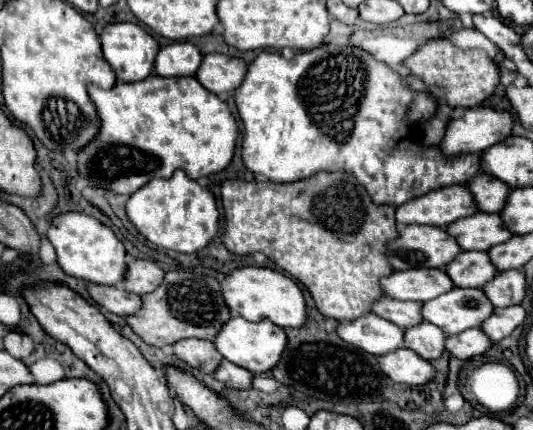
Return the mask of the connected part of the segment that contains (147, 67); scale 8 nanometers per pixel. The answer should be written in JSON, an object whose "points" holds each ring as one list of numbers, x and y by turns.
{"points":[[112,23,106,25,102,35,102,53,112,65,120,81,140,81,152,75,156,51,160,49,156,39,136,23]]}

